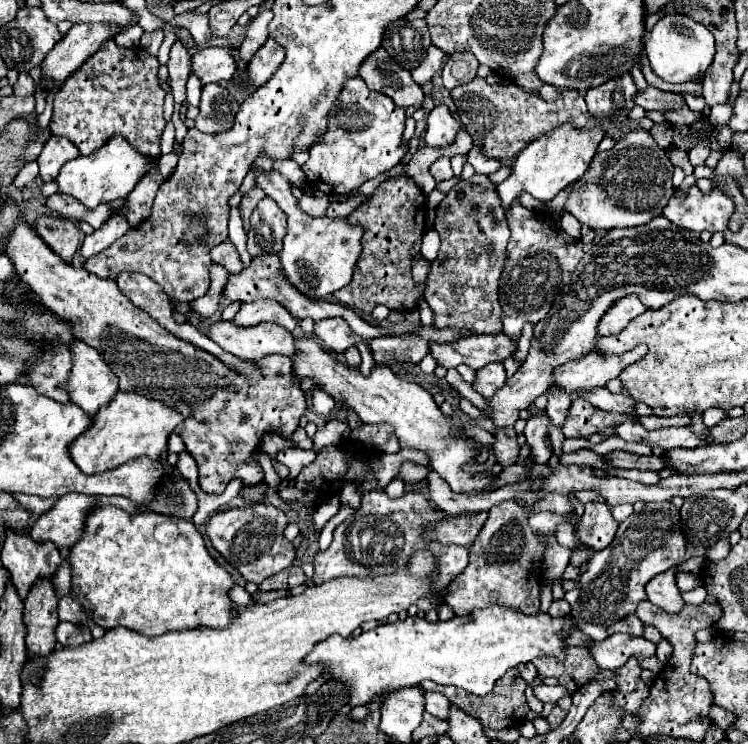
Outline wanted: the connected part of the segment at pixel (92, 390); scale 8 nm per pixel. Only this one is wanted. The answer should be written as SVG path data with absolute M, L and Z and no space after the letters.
M82 340L72 342L72 372L68 392L74 404L94 418L118 394L118 378L100 354Z

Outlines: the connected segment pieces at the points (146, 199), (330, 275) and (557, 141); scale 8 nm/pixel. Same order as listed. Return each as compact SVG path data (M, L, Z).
M152 168L144 178L142 178L142 184L138 184L130 196L126 198L126 212L122 212L122 216L128 220L128 224L134 228L138 226L142 220L148 218L150 214L150 208L152 208L152 202L154 202L154 196L160 188L160 184L164 182L162 174Z
M268 172L268 174L258 174L256 184L278 202L282 212L288 216L288 234L284 238L284 246L280 252L280 262L282 262L282 272L288 278L288 282L302 292L304 296L312 300L322 300L328 294L344 288L350 278L354 264L360 256L360 238L362 238L362 228L360 226L350 226L346 220L330 220L328 216L322 218L312 218L308 216L300 206L298 200L290 192L290 184L284 176L278 172Z
M562 124L562 128L554 128L550 134L540 136L534 142L530 142L516 156L514 166L512 166L512 174L496 186L496 192L502 200L502 208L508 212L512 202L522 192L528 192L536 200L542 200L542 202L552 200L562 188L572 184L574 180L578 180L578 176L582 176L582 172L586 172L586 168L590 166L590 160L596 152L596 146L600 144L602 138L604 138L602 126L580 130L570 124Z

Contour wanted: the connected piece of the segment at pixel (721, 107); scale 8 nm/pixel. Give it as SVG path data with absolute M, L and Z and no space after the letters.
M719 104L713 106L708 115L708 121L713 127L727 125L732 116L732 106L730 104Z

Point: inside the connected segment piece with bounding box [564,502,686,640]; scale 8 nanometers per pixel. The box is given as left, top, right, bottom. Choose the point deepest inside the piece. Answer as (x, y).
(648, 542)

